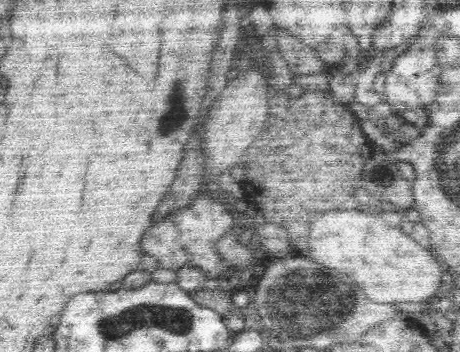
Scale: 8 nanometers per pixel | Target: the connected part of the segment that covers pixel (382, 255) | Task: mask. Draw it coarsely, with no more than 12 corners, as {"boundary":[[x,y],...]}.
{"boundary":[[358,210],[314,220],[310,254],[370,302],[425,302],[444,268]]}

